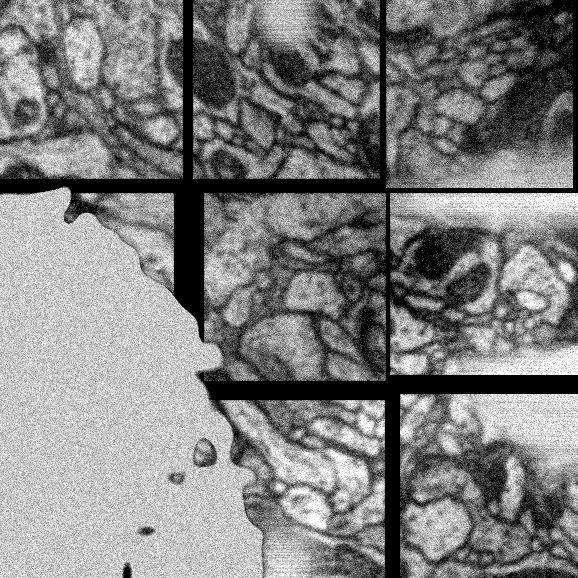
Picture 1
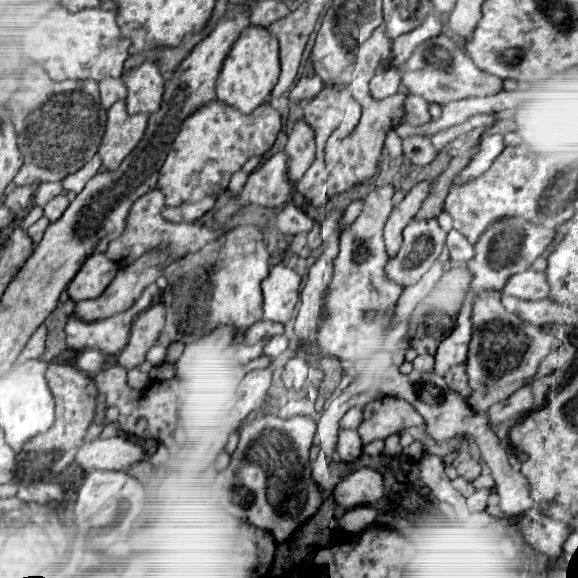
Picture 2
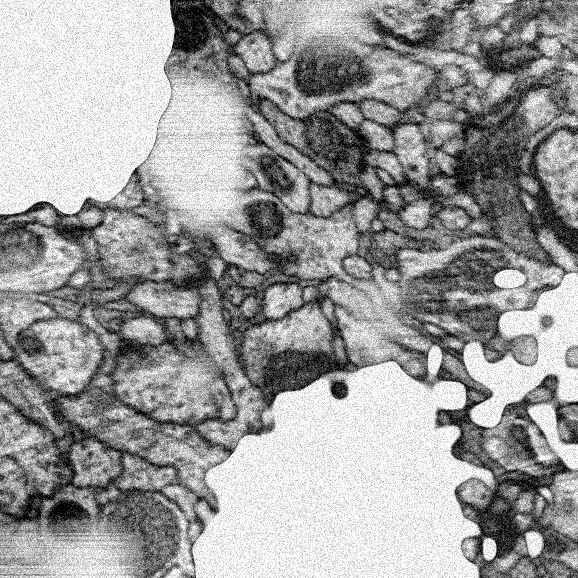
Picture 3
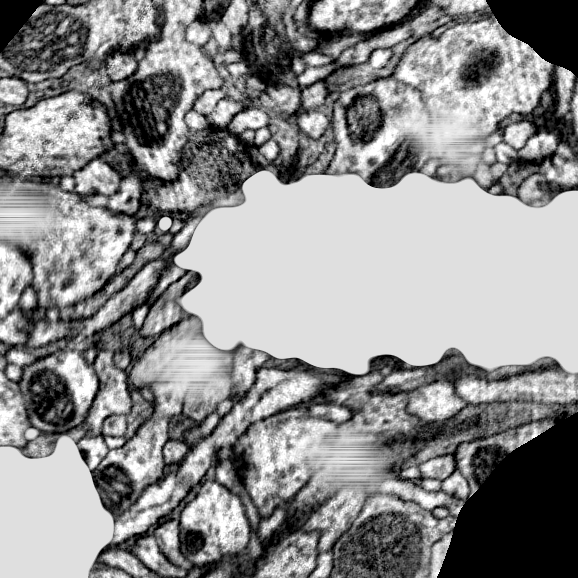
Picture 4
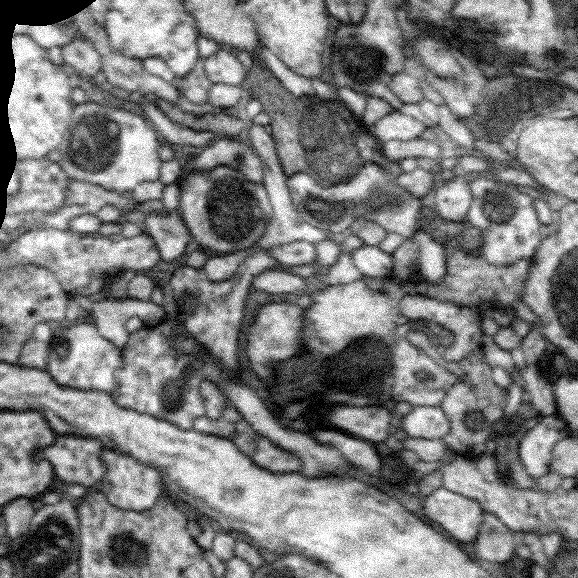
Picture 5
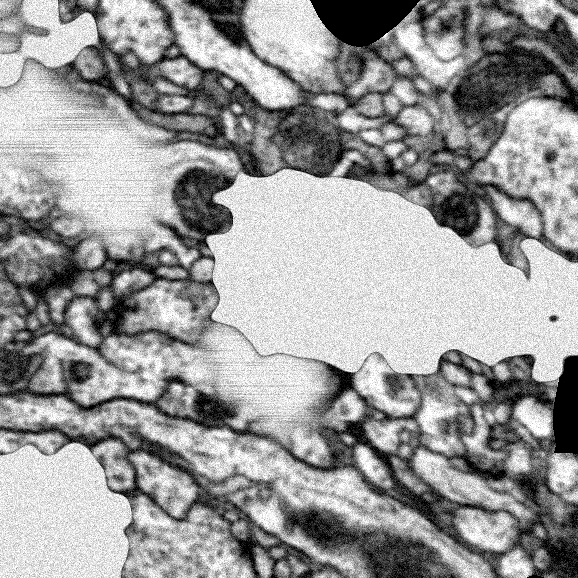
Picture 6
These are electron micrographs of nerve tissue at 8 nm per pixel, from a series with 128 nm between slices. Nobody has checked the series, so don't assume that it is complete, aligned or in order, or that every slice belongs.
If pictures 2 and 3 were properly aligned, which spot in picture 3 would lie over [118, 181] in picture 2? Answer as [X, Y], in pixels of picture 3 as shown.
[186, 469]

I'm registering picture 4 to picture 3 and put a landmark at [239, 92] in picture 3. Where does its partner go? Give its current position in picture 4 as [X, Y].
[120, 208]

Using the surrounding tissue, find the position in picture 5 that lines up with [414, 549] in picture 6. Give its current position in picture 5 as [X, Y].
[394, 530]

